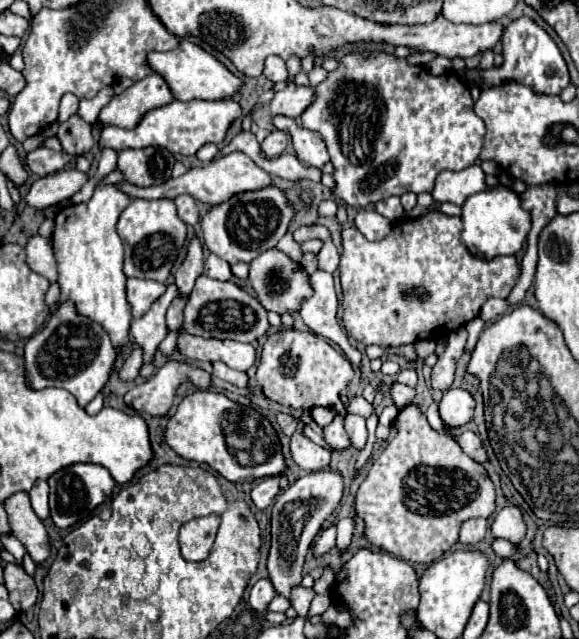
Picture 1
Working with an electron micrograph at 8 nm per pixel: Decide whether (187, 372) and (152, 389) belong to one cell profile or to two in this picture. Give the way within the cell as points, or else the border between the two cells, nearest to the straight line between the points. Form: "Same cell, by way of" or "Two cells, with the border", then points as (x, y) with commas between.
Same cell, by way of (150, 386)

